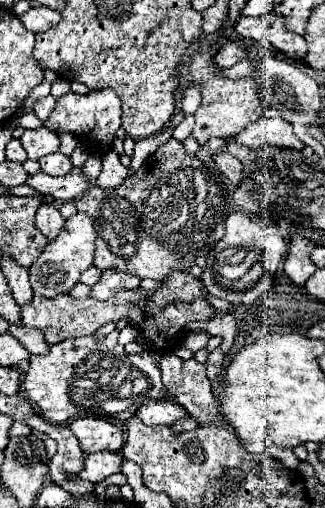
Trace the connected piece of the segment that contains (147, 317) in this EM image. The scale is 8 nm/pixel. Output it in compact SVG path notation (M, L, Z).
M171 270L157 290L145 290L139 286L135 290L123 290L105 302L95 298L81 300L69 294L59 294L49 300L35 294L31 304L23 308L21 316L25 326L43 332L47 344L59 344L65 338L89 336L107 322L125 320L127 324L133 324L139 330L149 350L157 354L169 354L177 348L177 342L183 342L187 338L189 322L211 320L217 316L217 310L207 302L207 290L205 286L201 286L199 278L183 270Z

